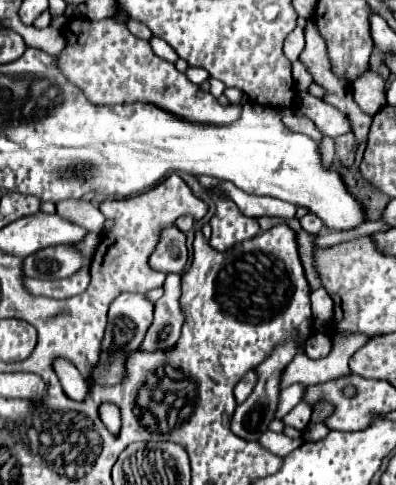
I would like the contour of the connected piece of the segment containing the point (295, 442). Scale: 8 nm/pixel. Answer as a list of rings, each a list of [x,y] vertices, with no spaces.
[[[265,431],[265,433],[259,437],[259,443],[261,443],[263,449],[271,451],[273,455],[283,457],[283,455],[291,453],[295,447],[299,447],[299,445],[301,445],[301,439],[289,439],[289,437],[283,435],[283,433]]]

